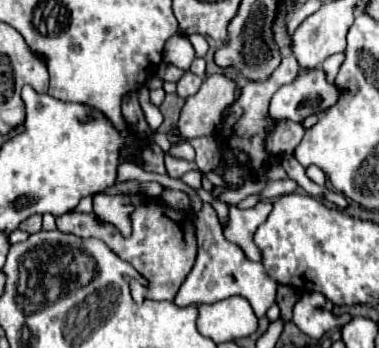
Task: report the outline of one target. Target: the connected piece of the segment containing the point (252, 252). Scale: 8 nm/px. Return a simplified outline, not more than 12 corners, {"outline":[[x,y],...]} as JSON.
{"outline":[[270,202],[252,208],[228,206],[226,240],[250,260],[262,260],[256,228],[270,214]]}

